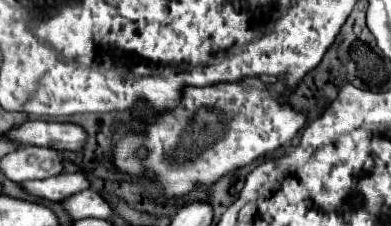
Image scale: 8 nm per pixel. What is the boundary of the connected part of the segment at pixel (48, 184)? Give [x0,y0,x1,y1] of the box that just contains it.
[21,173,89,201]

